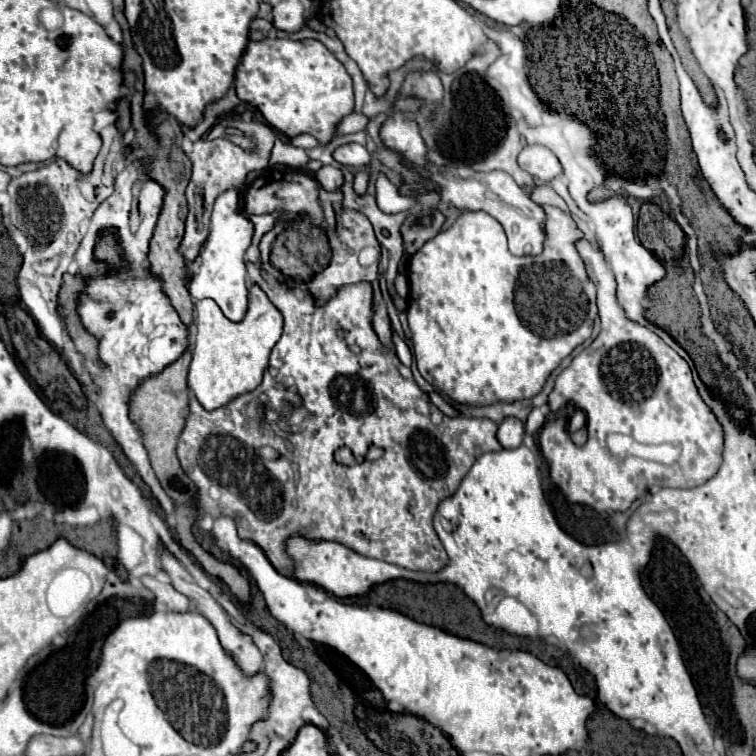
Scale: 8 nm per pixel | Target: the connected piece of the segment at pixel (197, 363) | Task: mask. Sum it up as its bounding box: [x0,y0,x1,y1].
[188,283,284,411]

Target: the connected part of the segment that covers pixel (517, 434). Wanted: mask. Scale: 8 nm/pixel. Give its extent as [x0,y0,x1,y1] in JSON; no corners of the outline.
[498,417,524,449]

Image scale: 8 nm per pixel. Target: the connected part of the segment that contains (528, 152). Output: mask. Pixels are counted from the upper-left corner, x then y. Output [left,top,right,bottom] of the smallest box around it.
[520,145,562,183]

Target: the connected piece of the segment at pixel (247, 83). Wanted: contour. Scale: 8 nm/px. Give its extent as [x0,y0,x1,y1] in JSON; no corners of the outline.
[236,39,354,145]

